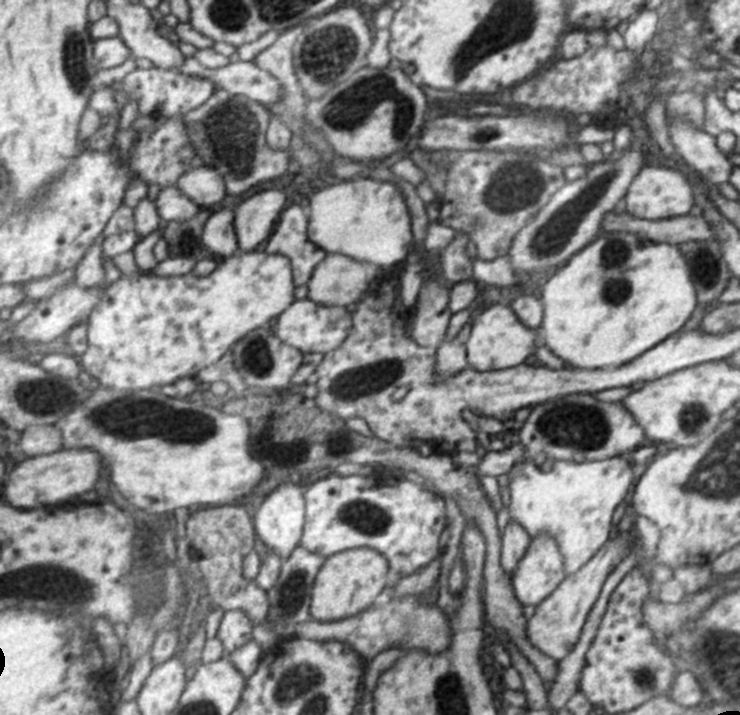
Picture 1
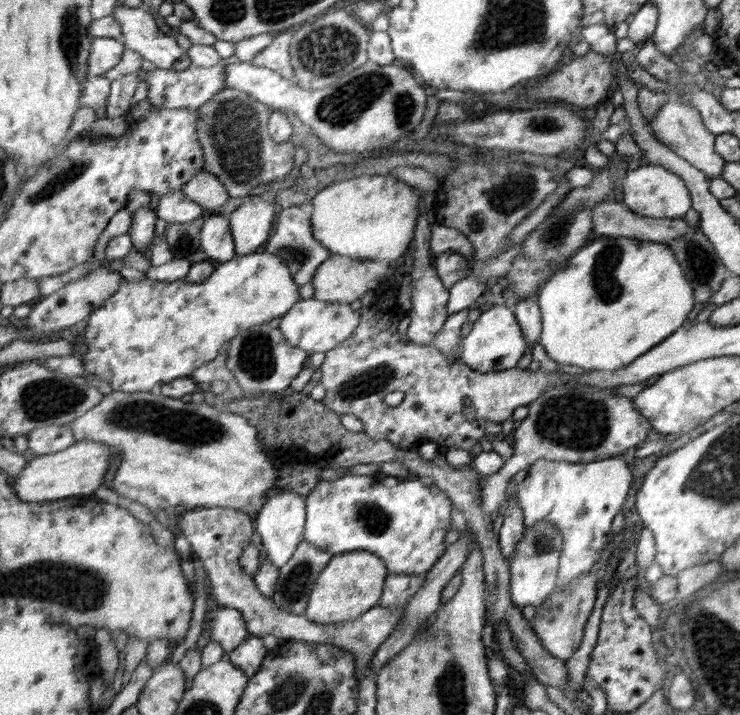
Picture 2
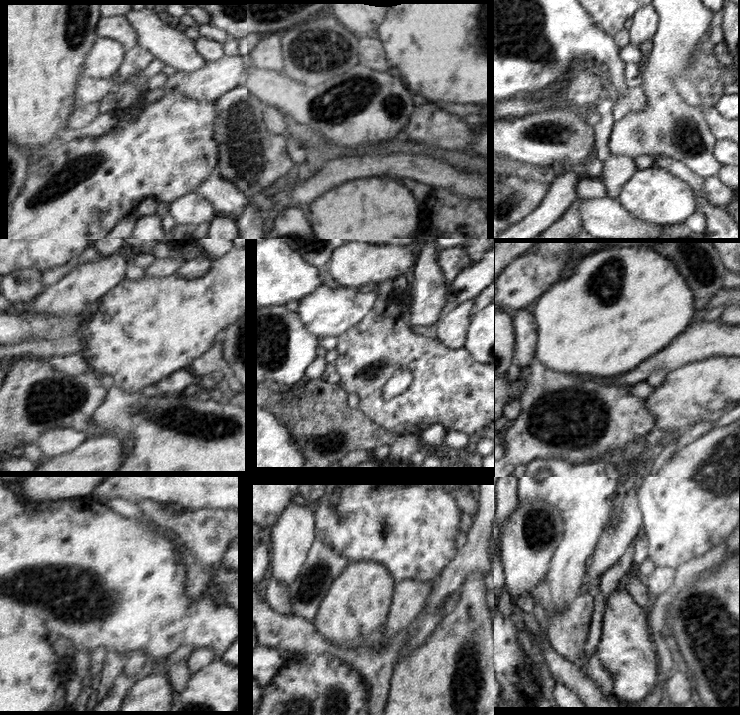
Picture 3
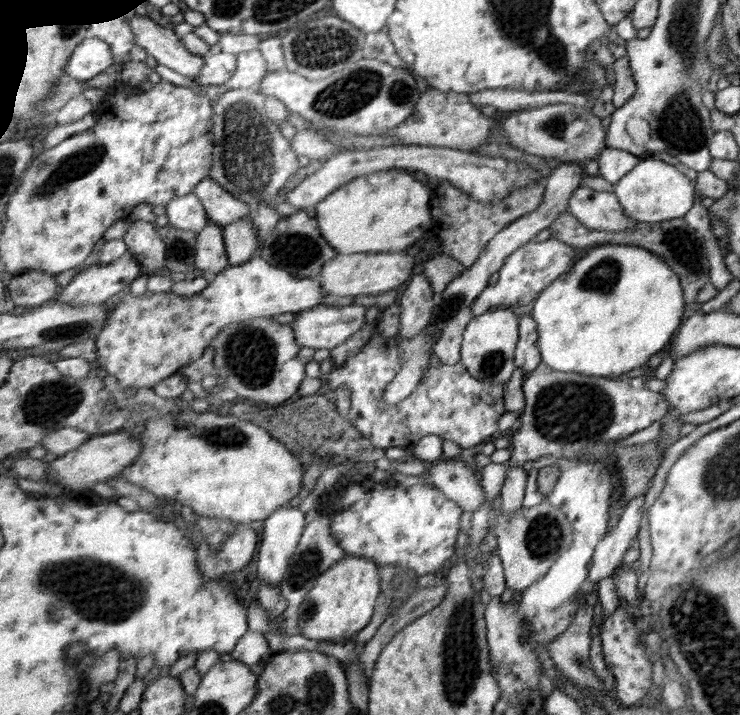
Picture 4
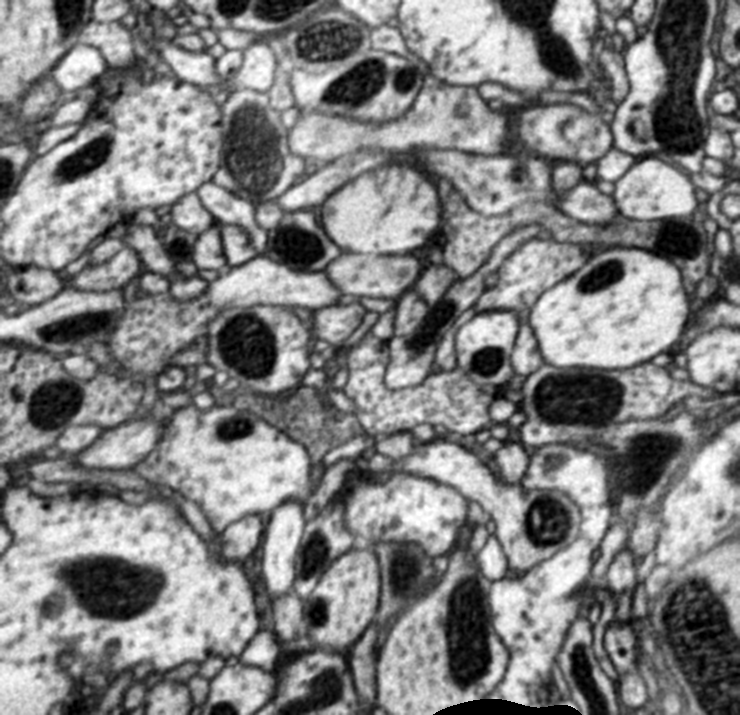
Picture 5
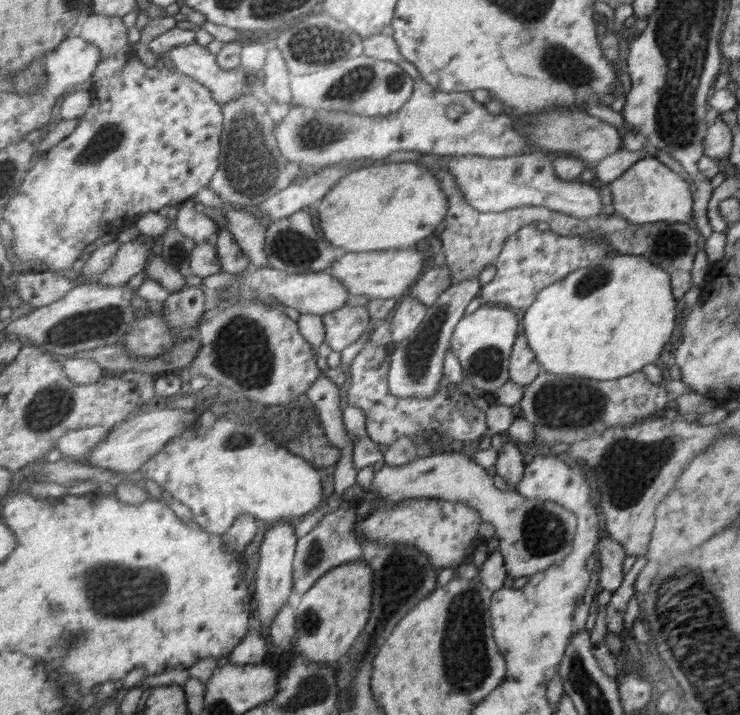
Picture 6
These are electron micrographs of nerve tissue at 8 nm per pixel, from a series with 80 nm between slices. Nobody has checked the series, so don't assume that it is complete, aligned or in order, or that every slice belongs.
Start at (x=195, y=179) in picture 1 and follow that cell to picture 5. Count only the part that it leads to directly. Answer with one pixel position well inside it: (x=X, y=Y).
(x=231, y=211)

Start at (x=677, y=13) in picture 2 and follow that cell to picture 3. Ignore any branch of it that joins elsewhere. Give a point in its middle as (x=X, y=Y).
(x=674, y=129)

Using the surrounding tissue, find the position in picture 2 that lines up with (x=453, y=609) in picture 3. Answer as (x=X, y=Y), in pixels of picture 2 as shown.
(x=444, y=601)

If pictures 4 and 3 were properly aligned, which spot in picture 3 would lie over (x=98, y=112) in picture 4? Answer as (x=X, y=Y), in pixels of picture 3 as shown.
(x=104, y=113)

